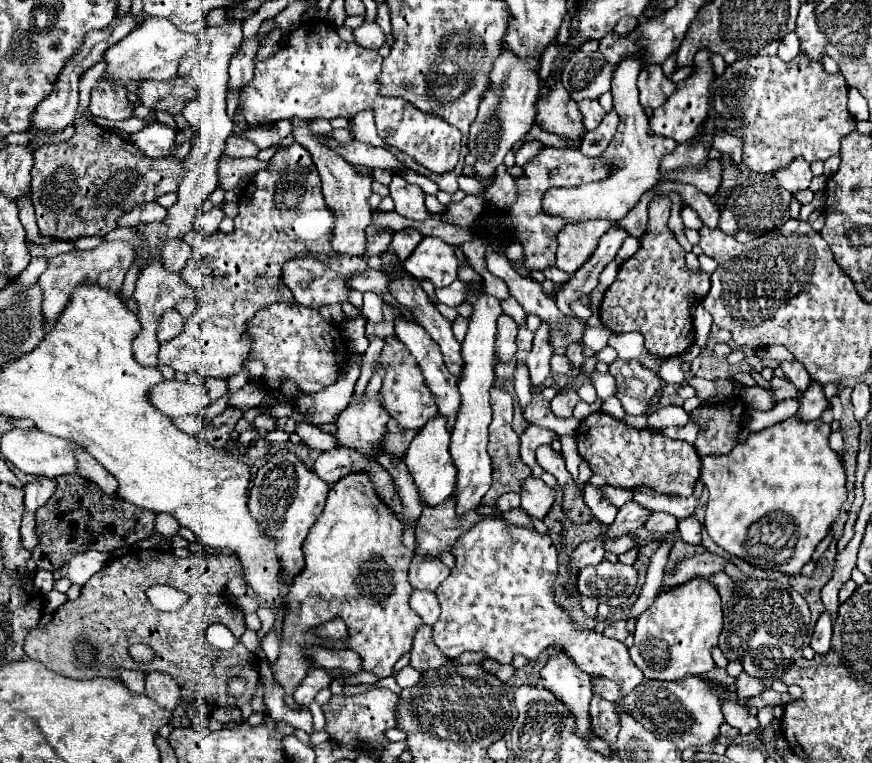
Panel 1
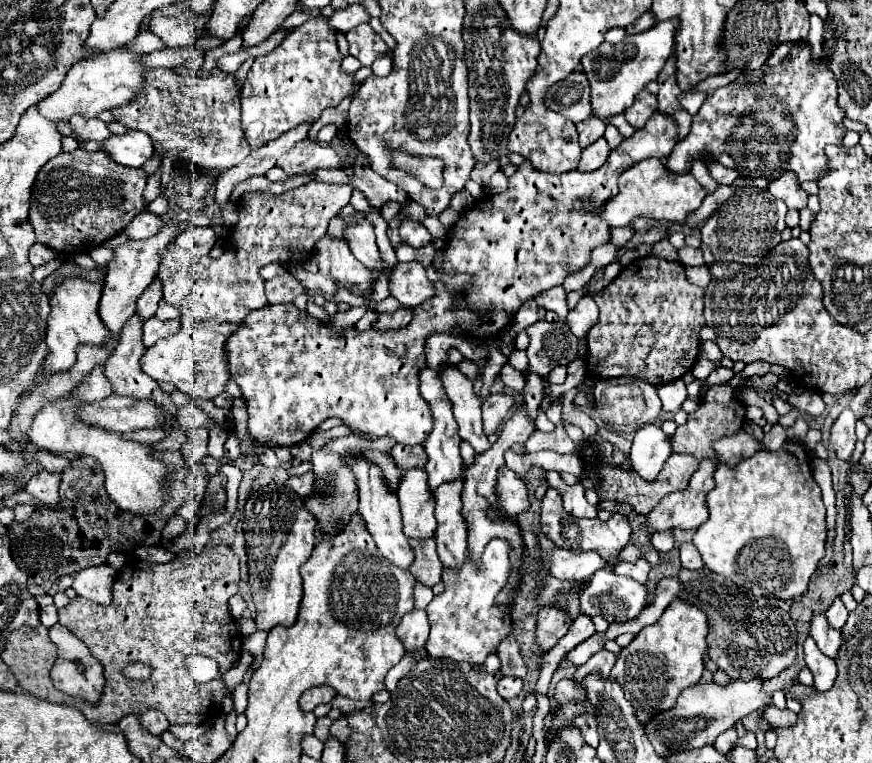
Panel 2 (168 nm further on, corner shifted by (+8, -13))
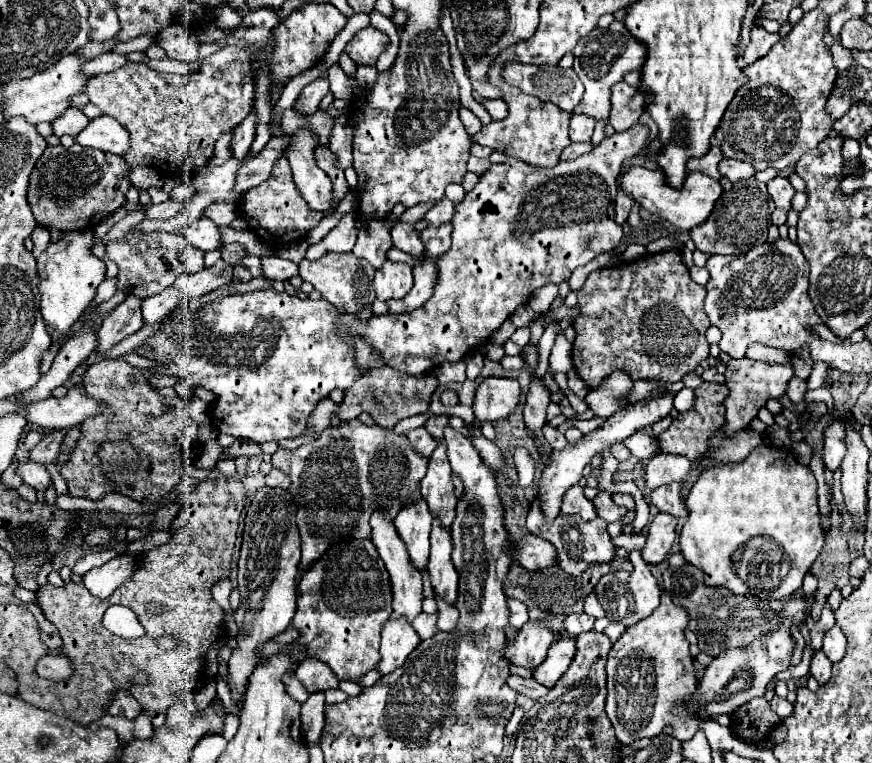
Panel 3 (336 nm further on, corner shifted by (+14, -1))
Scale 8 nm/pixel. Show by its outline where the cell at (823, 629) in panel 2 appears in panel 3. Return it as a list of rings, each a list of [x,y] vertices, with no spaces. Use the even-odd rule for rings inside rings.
[[[834,625],[834,627],[824,635],[822,651],[824,651],[824,655],[826,655],[832,663],[836,663],[836,661],[840,661],[840,659],[844,657],[844,653],[846,653],[846,637],[844,637],[844,633],[842,633],[842,629],[840,629],[838,625]]]

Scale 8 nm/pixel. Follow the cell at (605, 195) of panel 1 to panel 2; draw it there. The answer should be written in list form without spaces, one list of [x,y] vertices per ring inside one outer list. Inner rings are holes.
[[[646,159],[632,165],[620,175],[618,185],[620,193],[614,199],[610,199],[600,211],[600,217],[608,221],[610,227],[624,227],[632,223],[636,217],[648,217],[656,221],[666,221],[670,225],[686,227],[686,215],[696,211],[702,199],[706,197],[704,187],[694,179],[692,173],[670,173],[666,171],[660,159]]]

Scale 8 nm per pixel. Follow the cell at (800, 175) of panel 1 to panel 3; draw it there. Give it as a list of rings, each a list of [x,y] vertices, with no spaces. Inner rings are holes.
[[[774,177],[768,181],[768,193],[774,199],[776,207],[790,209],[790,203],[792,203],[792,197],[796,195],[796,189],[792,187],[792,183],[786,177]]]

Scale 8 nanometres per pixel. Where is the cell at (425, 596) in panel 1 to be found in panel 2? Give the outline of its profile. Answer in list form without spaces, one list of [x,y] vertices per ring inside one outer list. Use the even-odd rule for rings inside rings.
[[[414,609],[400,619],[396,627],[396,637],[402,641],[406,651],[418,651],[418,649],[426,649],[428,629],[430,623],[426,613],[422,609]]]

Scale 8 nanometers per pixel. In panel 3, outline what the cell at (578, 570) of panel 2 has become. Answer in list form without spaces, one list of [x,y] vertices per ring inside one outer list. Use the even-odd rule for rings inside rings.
[[[526,535],[524,541],[512,551],[512,557],[530,571],[558,565],[558,553],[554,545],[536,535]]]

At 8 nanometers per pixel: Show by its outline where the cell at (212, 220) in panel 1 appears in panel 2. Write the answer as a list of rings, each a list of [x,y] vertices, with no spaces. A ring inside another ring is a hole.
[[[190,227],[174,241],[174,245],[194,253],[196,257],[208,255],[216,243],[218,243],[218,235],[214,233],[212,227]]]

